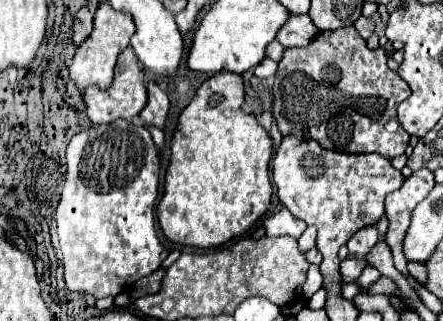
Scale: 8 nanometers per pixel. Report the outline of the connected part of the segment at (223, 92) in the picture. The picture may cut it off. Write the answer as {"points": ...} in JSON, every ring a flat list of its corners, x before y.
{"points":[[221,71,197,89,191,103,179,117,179,127,171,143,171,165,165,175,165,195,157,209,163,233,175,243,203,249,219,247,245,233,269,207,273,193,269,179,273,143,255,117,242,111,244,99,243,77,231,71]]}

